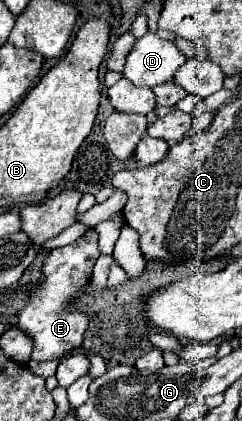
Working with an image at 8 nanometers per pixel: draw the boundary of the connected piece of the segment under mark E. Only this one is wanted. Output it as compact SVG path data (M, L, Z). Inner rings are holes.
M94 228L88 230L86 236L68 244L64 248L56 248L44 260L44 282L34 290L28 306L18 316L18 328L26 332L32 340L32 360L64 360L82 344L82 336L88 328L88 314L74 310L68 306L72 298L78 296L80 286L86 284L92 276L92 268L100 256L98 250L98 232Z

